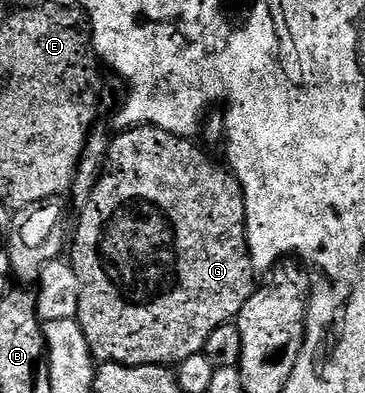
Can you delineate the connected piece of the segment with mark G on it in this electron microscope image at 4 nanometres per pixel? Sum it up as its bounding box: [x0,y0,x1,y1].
[70,125,258,366]

